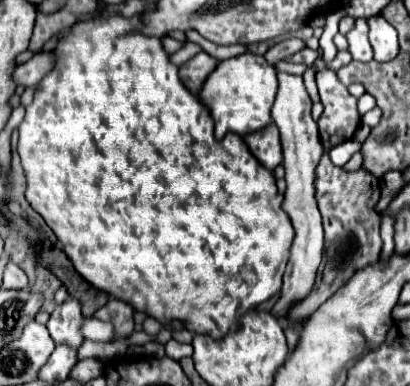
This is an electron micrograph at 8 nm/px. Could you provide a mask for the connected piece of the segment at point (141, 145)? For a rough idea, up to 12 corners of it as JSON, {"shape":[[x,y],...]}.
{"shape":[[139,16],[57,44],[25,196],[89,284],[221,340],[295,232]]}

